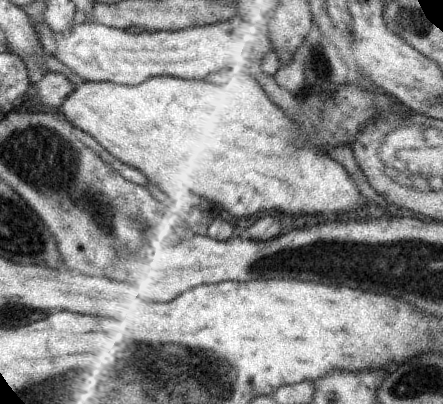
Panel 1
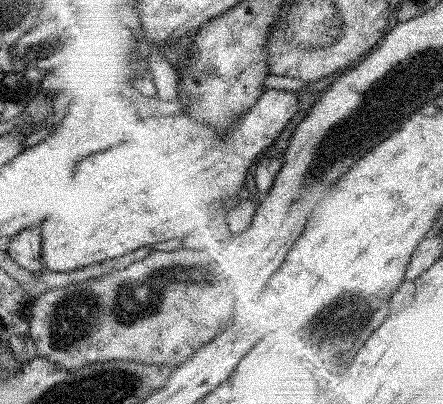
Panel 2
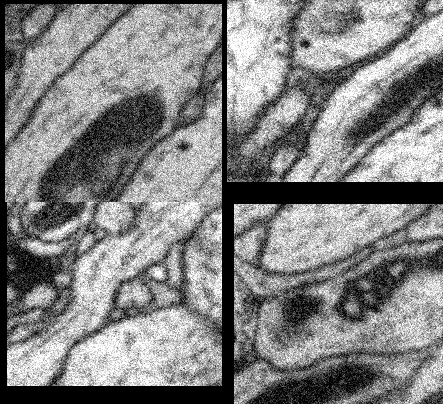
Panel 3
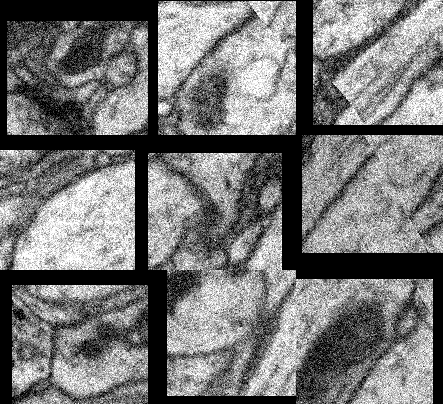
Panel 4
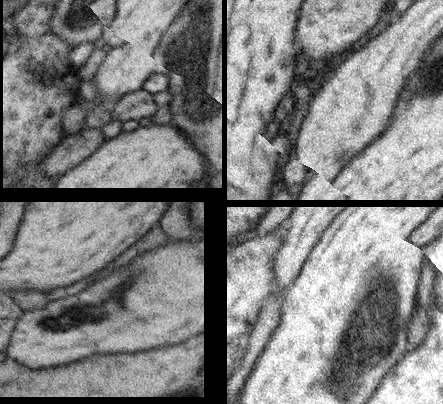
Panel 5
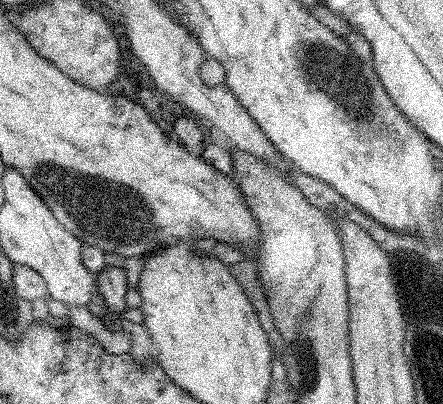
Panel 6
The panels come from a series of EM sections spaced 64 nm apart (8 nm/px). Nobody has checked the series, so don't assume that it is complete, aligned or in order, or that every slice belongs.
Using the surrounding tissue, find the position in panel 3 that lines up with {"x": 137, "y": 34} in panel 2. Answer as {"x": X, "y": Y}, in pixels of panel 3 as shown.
{"x": 149, "y": 218}

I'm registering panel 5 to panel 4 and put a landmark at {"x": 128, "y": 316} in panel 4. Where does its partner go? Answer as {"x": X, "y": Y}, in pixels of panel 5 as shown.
{"x": 91, "y": 294}

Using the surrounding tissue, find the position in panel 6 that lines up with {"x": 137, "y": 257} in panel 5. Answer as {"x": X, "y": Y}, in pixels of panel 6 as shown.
{"x": 259, "y": 287}

